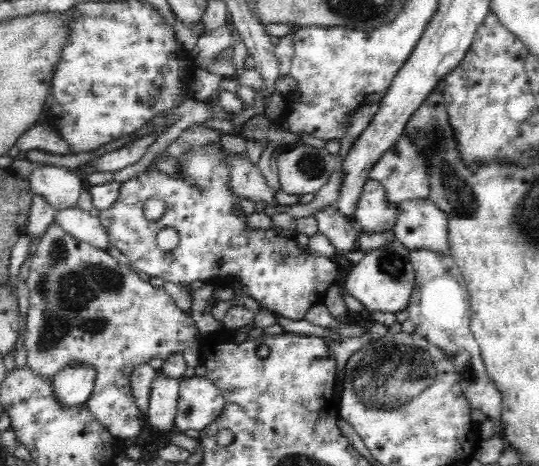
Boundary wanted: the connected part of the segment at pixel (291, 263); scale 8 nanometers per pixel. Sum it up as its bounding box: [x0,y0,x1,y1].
[99,145,343,319]

